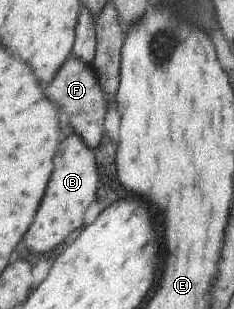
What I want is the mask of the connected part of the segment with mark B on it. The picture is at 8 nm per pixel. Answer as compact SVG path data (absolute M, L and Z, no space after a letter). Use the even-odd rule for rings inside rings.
M75 132L61 140L53 162L54 169L49 186L38 206L34 221L23 238L23 242L27 244L27 253L31 252L40 257L52 255L54 249L57 249L71 232L83 226L83 215L97 198L101 185L95 157Z

